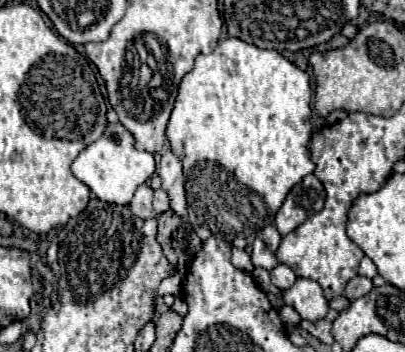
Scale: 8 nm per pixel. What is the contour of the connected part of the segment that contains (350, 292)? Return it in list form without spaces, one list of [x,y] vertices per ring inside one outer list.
[[[355,275],[355,277],[347,283],[347,287],[345,287],[345,297],[347,297],[349,301],[355,301],[355,299],[359,299],[359,297],[367,295],[371,289],[373,289],[371,279]]]

